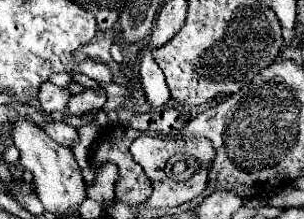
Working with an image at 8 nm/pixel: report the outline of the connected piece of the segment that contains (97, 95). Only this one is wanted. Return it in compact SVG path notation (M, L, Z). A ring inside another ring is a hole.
M87 89L87 91L71 97L71 105L67 105L67 113L81 115L81 113L99 111L99 109L103 109L105 101L107 101L107 95L103 89Z

